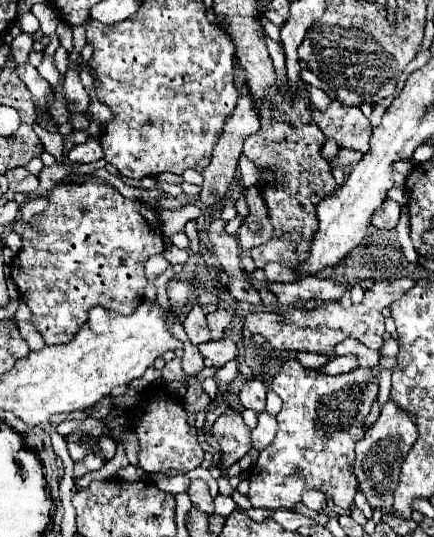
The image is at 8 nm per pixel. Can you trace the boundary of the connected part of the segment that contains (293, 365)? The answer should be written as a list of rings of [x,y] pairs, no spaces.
[[[287,359],[275,375],[271,389],[281,397],[283,409],[277,415],[277,435],[269,447],[265,447],[259,453],[259,459],[255,467],[249,473],[249,499],[257,507],[269,507],[275,509],[295,509],[301,503],[303,491],[323,491],[327,493],[335,505],[349,509],[353,503],[353,497],[357,493],[357,479],[349,471],[355,459],[355,443],[365,433],[365,417],[371,411],[371,403],[377,399],[377,383],[379,377],[373,375],[373,369],[359,367],[357,371],[345,373],[345,375],[319,375],[319,373],[307,373],[303,365],[295,359]]]

